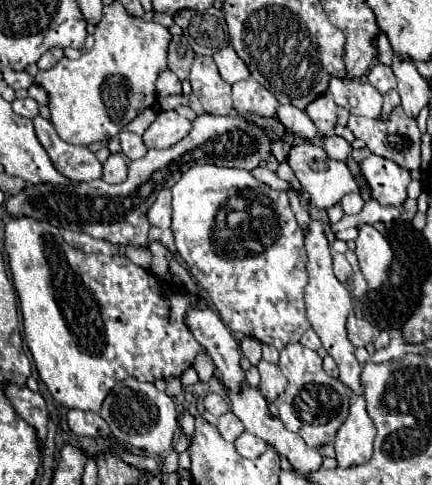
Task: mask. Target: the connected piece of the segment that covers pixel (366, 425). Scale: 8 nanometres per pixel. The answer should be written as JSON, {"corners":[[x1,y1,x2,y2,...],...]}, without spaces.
{"corners":[[359,395,353,399,351,413,335,435,335,451,339,467,367,463,373,453,375,433,377,433,375,425,367,415,365,397]]}

